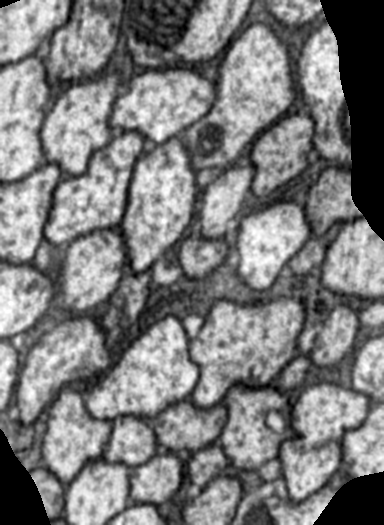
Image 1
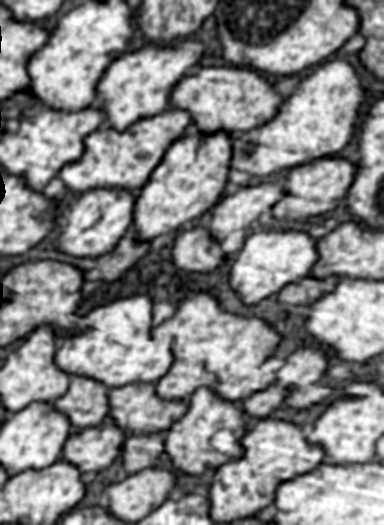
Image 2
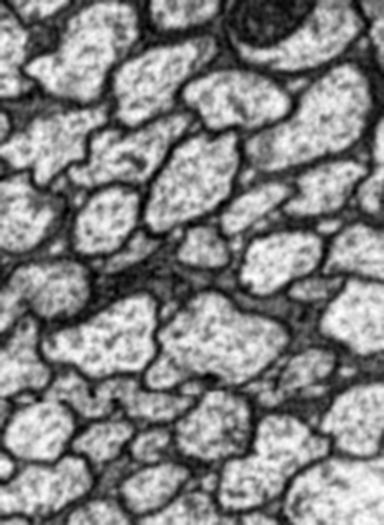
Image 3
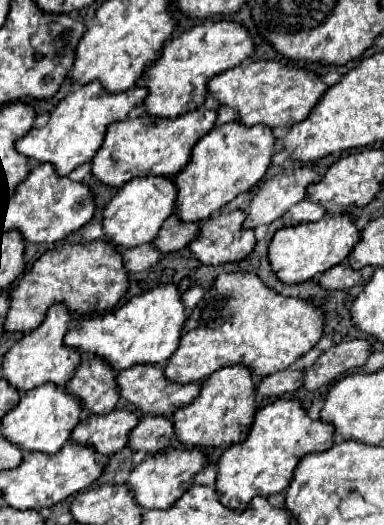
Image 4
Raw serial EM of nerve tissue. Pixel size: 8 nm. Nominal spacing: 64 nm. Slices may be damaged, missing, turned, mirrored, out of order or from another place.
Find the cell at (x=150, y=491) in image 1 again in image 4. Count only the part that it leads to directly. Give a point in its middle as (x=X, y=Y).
(x=108, y=434)

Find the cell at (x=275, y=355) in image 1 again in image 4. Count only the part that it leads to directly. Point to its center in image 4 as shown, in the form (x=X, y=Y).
(x=240, y=321)

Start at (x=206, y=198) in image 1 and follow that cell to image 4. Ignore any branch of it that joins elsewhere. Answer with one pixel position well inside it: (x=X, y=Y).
(x=285, y=190)

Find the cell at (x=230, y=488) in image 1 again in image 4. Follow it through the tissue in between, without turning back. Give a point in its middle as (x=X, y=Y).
(x=156, y=484)

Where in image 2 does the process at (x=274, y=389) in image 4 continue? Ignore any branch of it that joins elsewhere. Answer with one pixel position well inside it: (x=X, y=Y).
(x=258, y=406)

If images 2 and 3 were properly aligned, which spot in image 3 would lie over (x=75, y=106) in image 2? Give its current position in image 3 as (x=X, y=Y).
(x=74, y=109)

